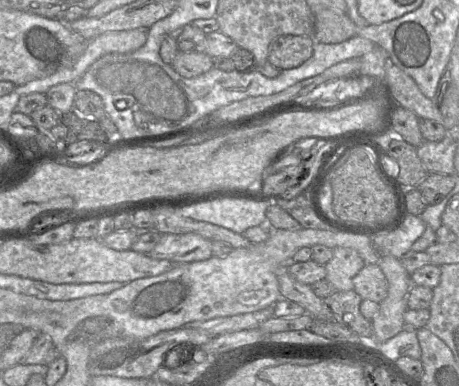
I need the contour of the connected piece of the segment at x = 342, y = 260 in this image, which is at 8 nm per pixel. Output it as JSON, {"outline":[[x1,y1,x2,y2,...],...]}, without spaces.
{"outline":[[336,247,333,256,325,265,326,277,336,291,354,290,353,280,365,266,365,261,353,249]]}

